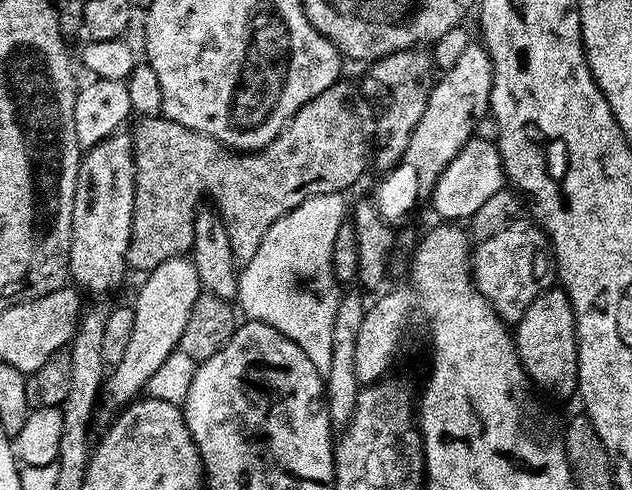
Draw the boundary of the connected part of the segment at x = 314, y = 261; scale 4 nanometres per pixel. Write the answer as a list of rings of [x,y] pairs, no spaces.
[[[329,192],[308,198],[303,204],[296,206],[287,216],[277,220],[268,234],[264,234],[260,250],[256,250],[256,254],[244,265],[238,277],[236,304],[241,315],[243,312],[243,317],[264,322],[296,342],[296,346],[300,346],[300,350],[308,354],[308,362],[312,362],[312,366],[316,366],[316,370],[324,378],[328,374],[328,366],[332,366],[332,322],[336,322],[336,306],[340,299],[335,278],[330,272],[330,255],[336,230],[340,230],[348,216],[346,198],[341,192]]]

